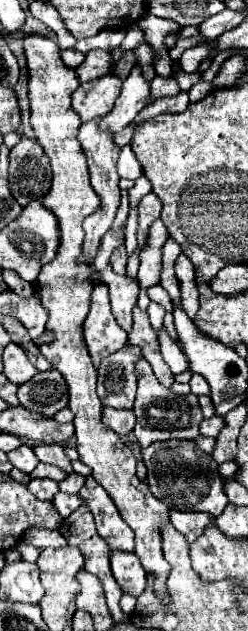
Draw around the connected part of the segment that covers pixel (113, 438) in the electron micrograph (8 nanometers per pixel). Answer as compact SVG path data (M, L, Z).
M29 33L23 39L23 51L27 57L29 69L29 103L31 103L31 127L35 131L37 141L43 145L45 155L51 159L53 167L53 185L51 191L43 197L43 205L51 209L59 217L61 229L61 245L57 257L47 263L39 275L39 295L43 307L49 311L47 329L55 333L55 341L49 345L41 345L43 357L65 377L69 385L69 409L75 413L75 437L79 459L93 469L93 479L109 493L113 503L117 505L123 521L135 533L135 555L139 557L143 569L155 577L153 589L165 605L171 603L167 593L167 573L169 563L161 551L161 527L169 521L169 509L149 491L149 487L139 481L135 475L135 463L131 449L119 441L117 433L103 427L101 411L103 405L95 393L97 371L91 363L83 341L83 321L89 309L89 297L93 285L89 283L91 265L79 263L79 255L83 251L83 219L95 213L101 207L99 195L91 189L87 159L77 141L77 133L81 127L79 115L71 107L71 93L79 87L79 77L75 69L69 69L61 59L61 49L55 41L41 37L37 33Z

